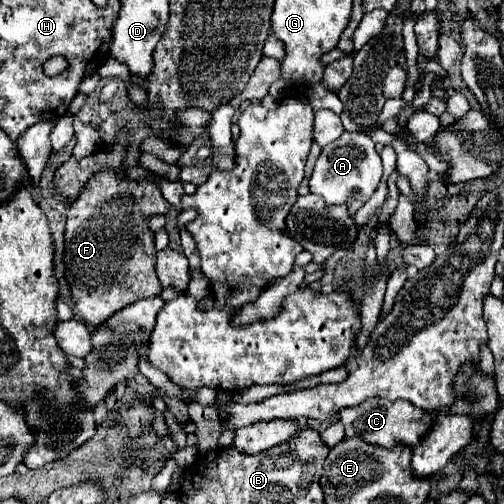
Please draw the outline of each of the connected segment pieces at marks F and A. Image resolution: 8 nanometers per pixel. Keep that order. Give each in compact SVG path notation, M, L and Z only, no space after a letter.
M100 170L88 180L80 198L70 204L66 220L66 280L76 302L74 312L100 326L132 302L158 296L162 292L156 278L154 230L148 226L152 214L166 214L170 204L164 200L160 186L148 176L140 180L116 178L112 170Z
M344 132L336 142L322 148L310 178L310 192L322 196L328 206L344 204L350 214L356 214L356 210L374 194L380 178L382 162L374 150L374 142L362 132Z

